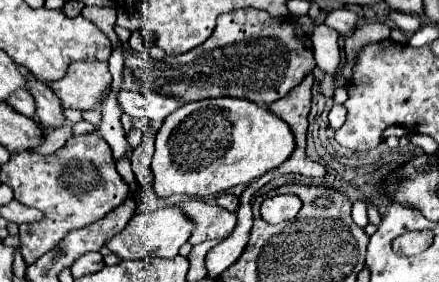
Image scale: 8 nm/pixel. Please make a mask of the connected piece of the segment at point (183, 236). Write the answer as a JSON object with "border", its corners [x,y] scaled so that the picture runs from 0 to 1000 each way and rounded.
{"border":[[[405,734],[360,741],[360,748],[346,748],[346,755],[323,755],[323,762],[301,770],[292,784],[287,812],[264,826],[264,840],[255,840],[241,869],[273,918],[333,918],[333,911],[378,911],[378,918],[387,918],[387,911],[405,904],[405,883],[433,848],[442,805],[446,798],[437,791],[437,777],[428,777],[428,762],[419,762]]]}

